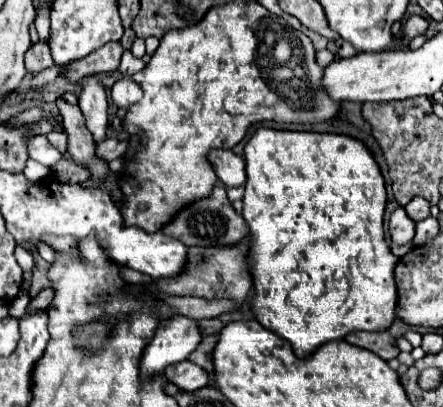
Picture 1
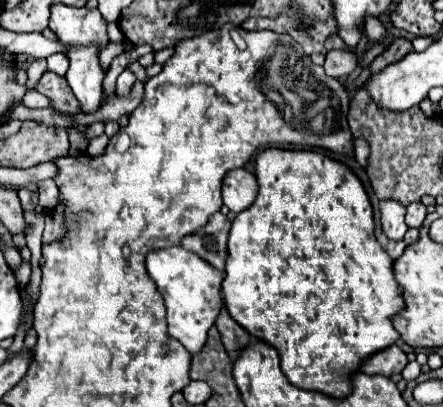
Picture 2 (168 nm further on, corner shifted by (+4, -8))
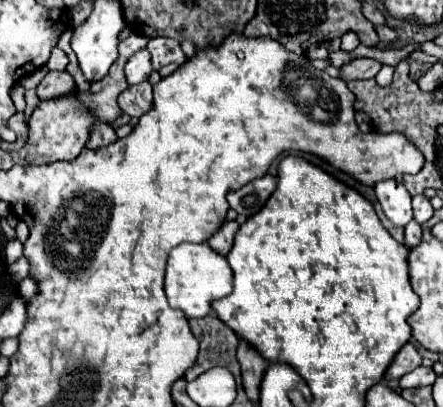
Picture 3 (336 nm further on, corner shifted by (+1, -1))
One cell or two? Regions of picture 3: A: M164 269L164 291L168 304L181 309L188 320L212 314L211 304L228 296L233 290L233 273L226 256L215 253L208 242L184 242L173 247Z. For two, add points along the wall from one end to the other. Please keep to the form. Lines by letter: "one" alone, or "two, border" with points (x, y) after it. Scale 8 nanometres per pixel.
A: one

